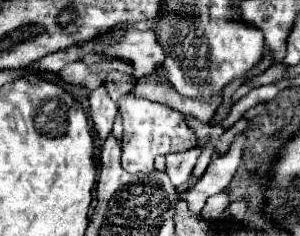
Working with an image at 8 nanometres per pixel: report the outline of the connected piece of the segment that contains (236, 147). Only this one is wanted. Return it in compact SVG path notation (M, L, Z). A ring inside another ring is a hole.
M237 133L233 137L233 143L231 143L229 151L223 153L223 155L213 155L213 159L211 159L207 171L203 173L203 177L199 179L199 183L185 193L185 201L189 203L189 209L195 215L203 209L205 199L209 195L217 195L217 193L227 189L227 185L231 183L239 163L243 161L245 143L247 143L247 135Z

